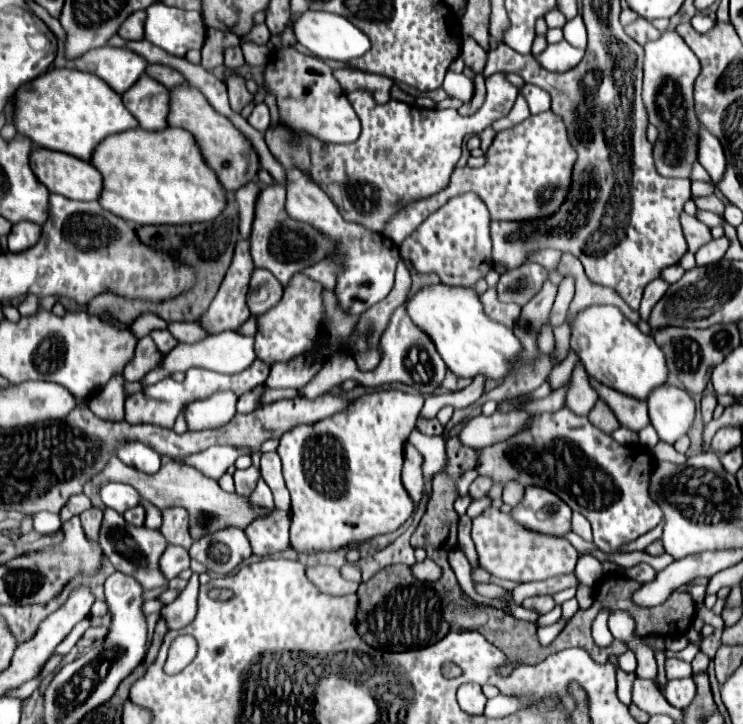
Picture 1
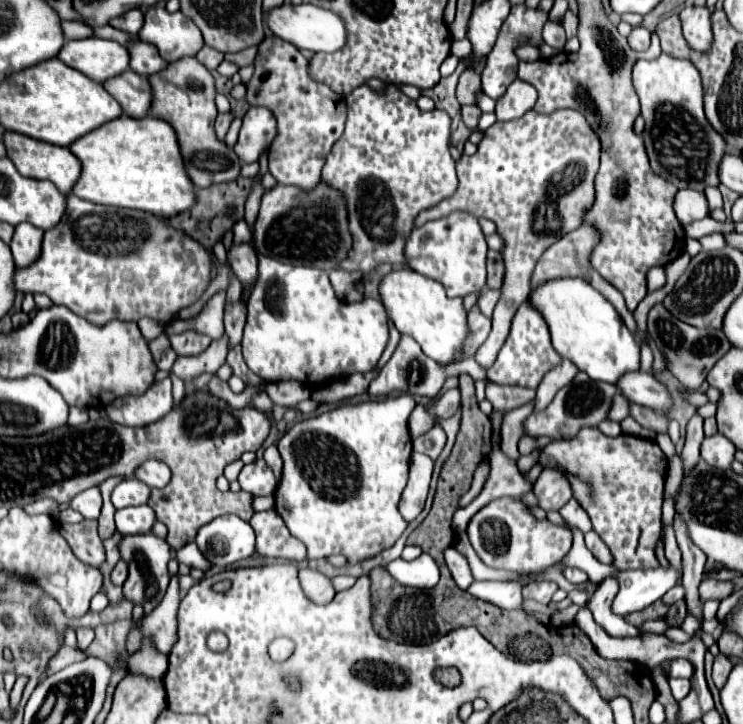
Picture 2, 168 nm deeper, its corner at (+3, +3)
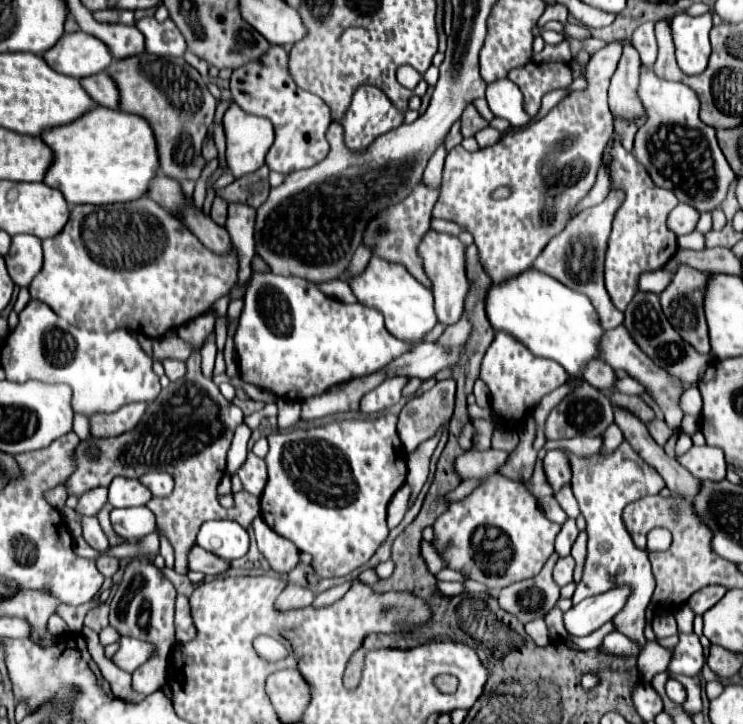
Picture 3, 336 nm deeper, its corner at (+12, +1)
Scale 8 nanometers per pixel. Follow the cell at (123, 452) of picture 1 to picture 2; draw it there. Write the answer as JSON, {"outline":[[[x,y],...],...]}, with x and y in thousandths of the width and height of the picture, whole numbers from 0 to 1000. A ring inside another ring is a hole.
{"outline":[[[195,637],[182,651],[182,659],[190,662],[203,675],[219,675],[230,664],[230,648],[222,640],[217,640],[217,637]]]}

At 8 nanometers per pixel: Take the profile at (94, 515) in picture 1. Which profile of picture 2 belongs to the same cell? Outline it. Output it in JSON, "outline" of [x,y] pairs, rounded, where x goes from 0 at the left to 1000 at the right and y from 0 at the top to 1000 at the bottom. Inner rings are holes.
{"outline":[[[109,720],[104,725],[82,725],[77,731],[109,775],[128,783],[141,775],[141,756],[131,739],[131,720]]]}

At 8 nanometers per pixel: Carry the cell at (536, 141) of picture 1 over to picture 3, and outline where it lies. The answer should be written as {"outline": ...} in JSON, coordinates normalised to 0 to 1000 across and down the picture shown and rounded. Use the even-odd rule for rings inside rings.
{"outline":[[[824,57],[813,68],[802,70],[789,93],[791,123],[770,126],[748,148],[743,148],[738,159],[729,162],[727,167],[703,178],[684,175],[681,181],[676,181],[670,198],[643,206],[641,211],[630,211],[622,200],[616,200],[600,214],[595,264],[590,280],[584,283],[581,297],[587,302],[603,302],[619,308],[630,316],[630,322],[638,325],[638,336],[646,349],[646,363],[665,391],[678,391],[713,372],[721,352],[727,352],[727,347],[738,338],[738,333],[762,316],[770,291],[775,289],[775,280],[781,280],[781,275],[791,269],[791,261],[799,258],[810,209],[821,186],[826,184],[824,156],[818,151],[818,117],[824,101],[829,98],[834,73],[837,73],[834,57]],[[676,256],[684,256],[689,261],[689,269],[684,275],[670,275],[670,278],[662,275],[665,261]]]}

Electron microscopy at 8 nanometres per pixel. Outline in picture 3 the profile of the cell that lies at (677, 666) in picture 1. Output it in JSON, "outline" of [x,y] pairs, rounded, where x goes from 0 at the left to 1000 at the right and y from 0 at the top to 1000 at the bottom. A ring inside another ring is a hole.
{"outline":[[[915,874],[915,888],[907,894],[904,913],[896,924],[899,932],[926,932],[937,935],[948,919],[948,905],[945,905],[945,891],[939,885],[939,877],[921,877]]]}

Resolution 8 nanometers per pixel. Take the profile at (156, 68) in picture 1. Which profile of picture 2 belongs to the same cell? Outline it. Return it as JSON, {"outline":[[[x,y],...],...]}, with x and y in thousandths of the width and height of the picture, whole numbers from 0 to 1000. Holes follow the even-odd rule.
{"outline":[[[182,54],[176,62],[171,62],[171,68],[174,68],[174,76],[176,76],[174,93],[187,104],[211,101],[225,90],[225,84],[219,84],[217,76],[211,73],[209,62],[201,62],[195,57]]]}

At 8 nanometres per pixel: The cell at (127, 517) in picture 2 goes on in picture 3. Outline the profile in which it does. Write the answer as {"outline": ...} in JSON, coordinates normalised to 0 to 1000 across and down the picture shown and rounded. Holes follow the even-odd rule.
{"outline":[[[180,700],[180,703],[151,703],[148,709],[151,728],[167,744],[191,744],[199,736],[210,733],[207,709],[199,700]]]}

